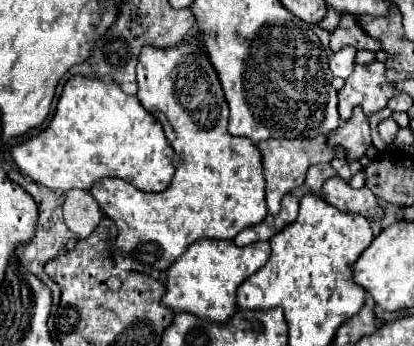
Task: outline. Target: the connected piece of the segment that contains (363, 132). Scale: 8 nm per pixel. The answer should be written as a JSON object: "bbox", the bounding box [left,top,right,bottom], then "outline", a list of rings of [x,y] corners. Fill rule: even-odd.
{"bbox":[328,107,372,163],"outline":[[[360,107],[354,109],[354,115],[350,121],[342,123],[338,131],[328,135],[328,143],[332,147],[344,147],[350,163],[360,161],[366,155],[366,149],[372,147],[372,137],[370,137],[368,117],[362,113]]]}

